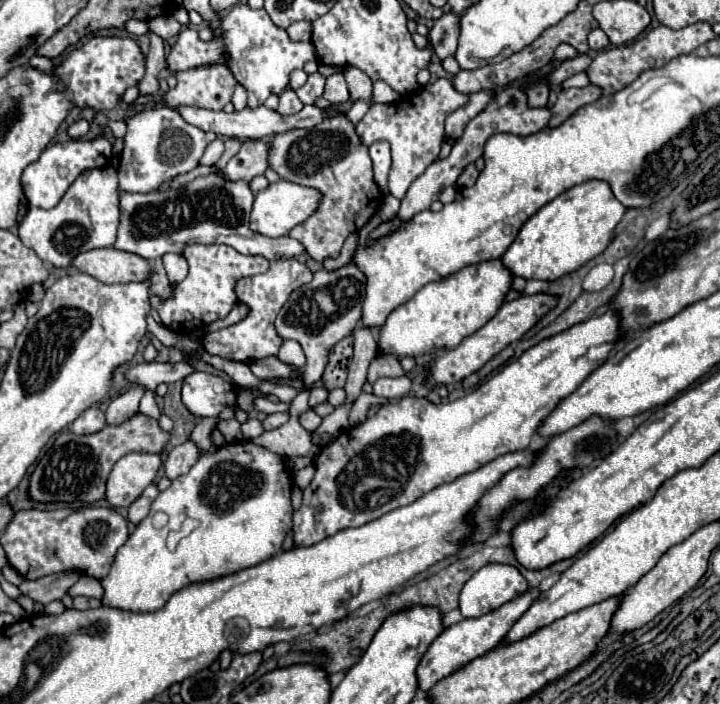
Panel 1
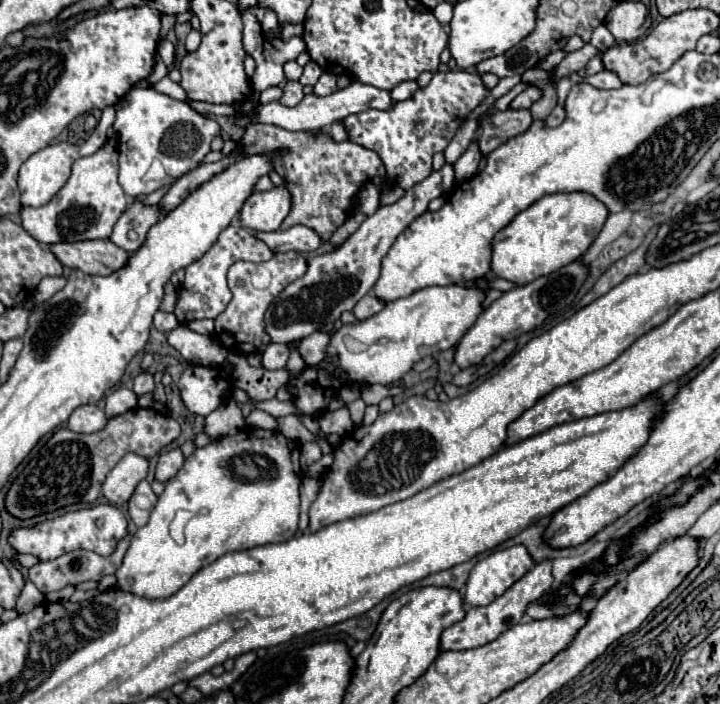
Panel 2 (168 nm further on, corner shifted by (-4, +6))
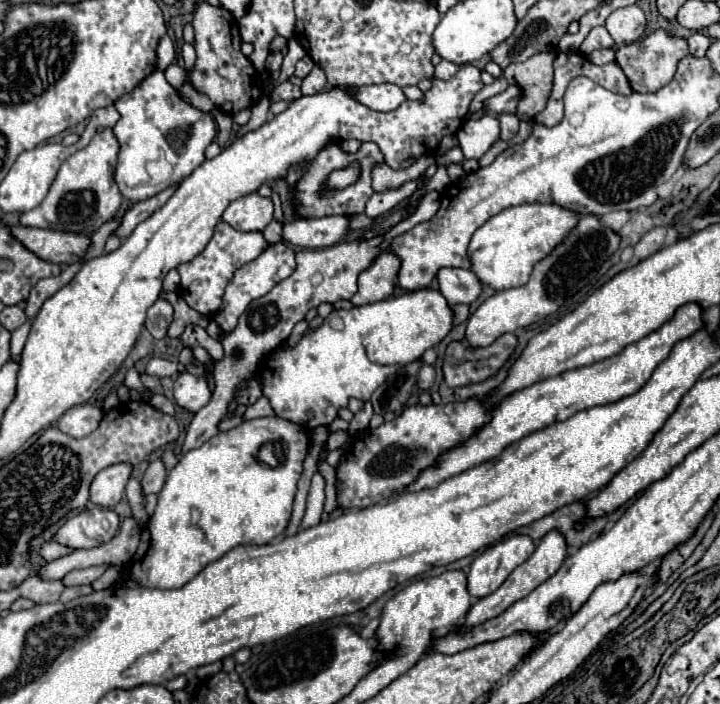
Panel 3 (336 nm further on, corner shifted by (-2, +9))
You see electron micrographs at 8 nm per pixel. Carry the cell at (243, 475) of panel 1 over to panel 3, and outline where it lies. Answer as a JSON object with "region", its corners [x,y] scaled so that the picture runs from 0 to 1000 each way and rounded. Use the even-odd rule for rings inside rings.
{"region":[[[368,591],[338,597],[332,605],[290,622],[282,634],[263,639],[249,651],[246,662],[235,670],[226,696],[221,699],[215,730],[210,733],[199,767],[179,798],[179,815],[204,835],[251,835],[271,821],[288,801],[304,795],[310,787],[335,773],[371,773],[393,761],[413,685],[421,670],[421,651],[426,648],[429,611],[388,591]],[[265,724],[279,724],[279,733],[265,744]]]}

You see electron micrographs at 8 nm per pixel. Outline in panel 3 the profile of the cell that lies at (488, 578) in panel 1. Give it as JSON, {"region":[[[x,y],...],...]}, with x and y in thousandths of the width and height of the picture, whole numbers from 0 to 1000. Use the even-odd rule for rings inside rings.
{"region":[[[713,759],[679,776],[654,801],[649,815],[651,844],[657,849],[685,844],[704,824],[704,818],[740,787],[740,781],[743,770],[726,759]]]}

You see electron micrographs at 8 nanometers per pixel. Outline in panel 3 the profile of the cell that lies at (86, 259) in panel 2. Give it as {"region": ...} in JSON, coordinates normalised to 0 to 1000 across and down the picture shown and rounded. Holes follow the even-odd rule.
{"region":[[[15,321],[15,335],[24,338],[40,358],[63,372],[101,375],[115,366],[126,341],[118,332],[68,327],[68,324],[38,324]]]}

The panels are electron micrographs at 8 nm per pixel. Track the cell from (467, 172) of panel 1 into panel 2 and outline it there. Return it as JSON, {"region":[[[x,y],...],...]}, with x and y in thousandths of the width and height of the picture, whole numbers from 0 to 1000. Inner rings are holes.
{"region":[[[657,200],[651,206],[651,212],[632,232],[632,251],[635,251],[635,257],[657,251],[663,246],[665,229],[668,229],[668,217],[665,217],[665,209],[663,209],[663,200]]]}

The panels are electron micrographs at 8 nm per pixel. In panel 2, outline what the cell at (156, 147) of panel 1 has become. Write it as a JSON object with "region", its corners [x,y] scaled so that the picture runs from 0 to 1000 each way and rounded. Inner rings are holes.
{"region":[[[182,126],[174,149],[163,158],[157,183],[165,186],[165,260],[182,280],[207,277],[229,257],[199,257],[213,226],[221,226],[238,254],[271,240],[290,217],[290,206],[304,192],[304,178],[274,161],[263,146],[238,141],[215,126]]]}

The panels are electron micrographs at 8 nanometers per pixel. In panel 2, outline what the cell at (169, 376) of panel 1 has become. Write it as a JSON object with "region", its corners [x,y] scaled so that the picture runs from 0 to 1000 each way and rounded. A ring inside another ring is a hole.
{"region":[[[199,527],[199,530],[193,530],[193,533],[188,536],[188,547],[185,547],[185,555],[188,555],[190,561],[207,558],[207,555],[213,555],[213,550],[215,550],[215,541],[213,541],[213,530],[207,530],[207,527]]]}

